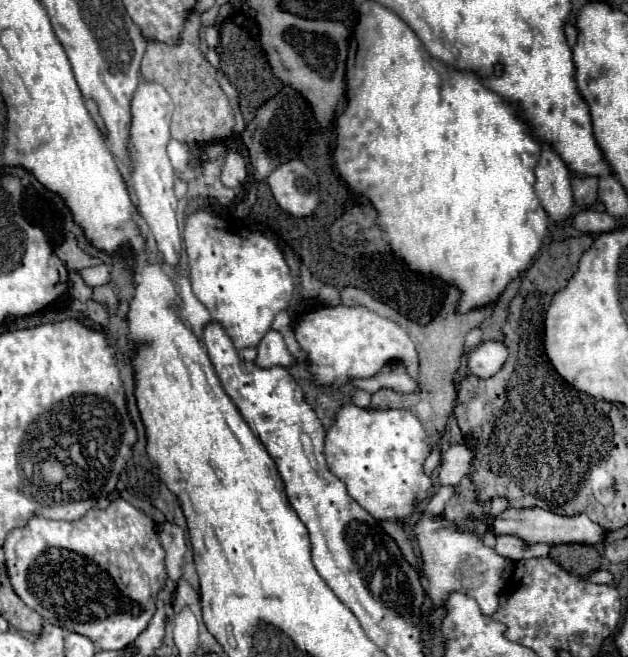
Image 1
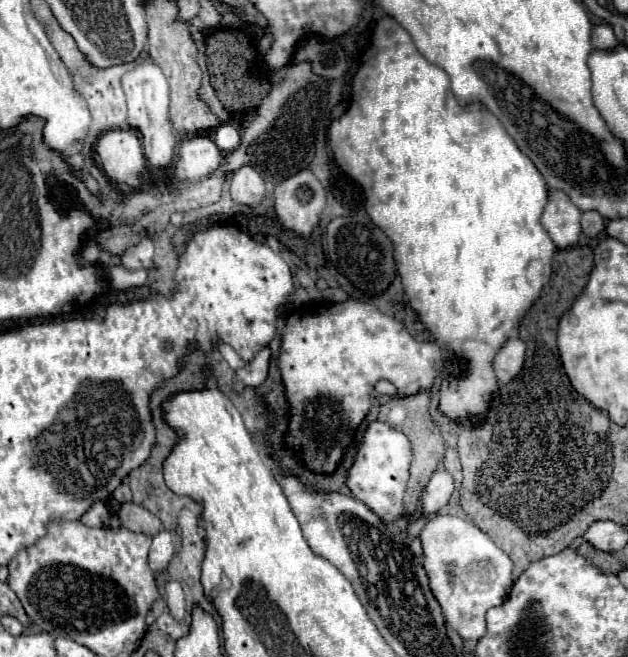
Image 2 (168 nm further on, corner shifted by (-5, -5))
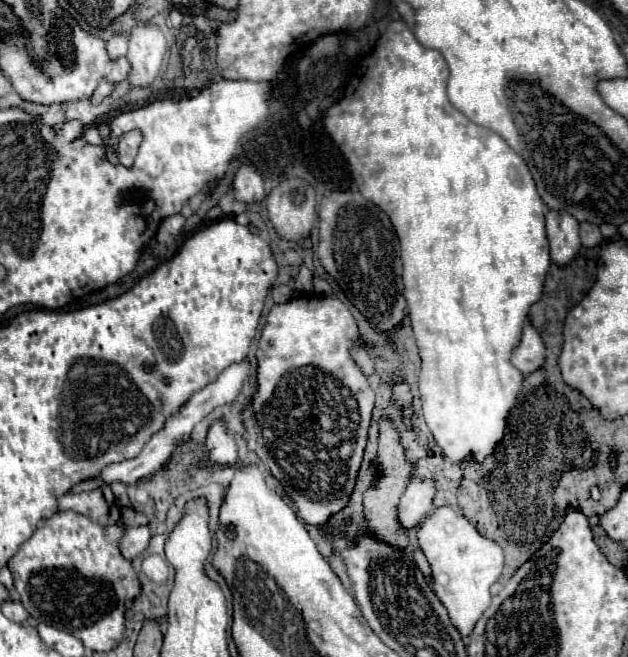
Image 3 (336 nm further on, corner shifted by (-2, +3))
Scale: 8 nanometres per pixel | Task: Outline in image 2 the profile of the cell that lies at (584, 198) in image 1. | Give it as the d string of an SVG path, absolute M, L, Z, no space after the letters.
M589 211L589 213L583 213L581 227L583 227L583 233L585 233L587 237L597 237L597 235L603 233L603 229L605 229L605 221L603 221L603 217L601 217L599 213Z

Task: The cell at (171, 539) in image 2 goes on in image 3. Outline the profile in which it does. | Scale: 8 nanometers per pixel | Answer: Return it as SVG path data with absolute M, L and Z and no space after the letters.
M148 525L140 527L126 527L126 535L122 537L122 553L126 559L136 559L140 553L148 549L148 543L152 539L152 531Z

